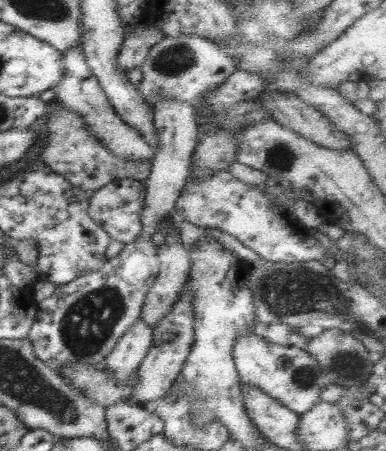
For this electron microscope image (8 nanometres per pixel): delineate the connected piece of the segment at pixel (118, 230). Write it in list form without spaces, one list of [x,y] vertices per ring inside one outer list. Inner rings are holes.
[[[135,178],[112,180],[92,192],[88,207],[90,218],[112,240],[131,243],[137,240],[142,230],[141,212],[145,205],[145,185]]]

